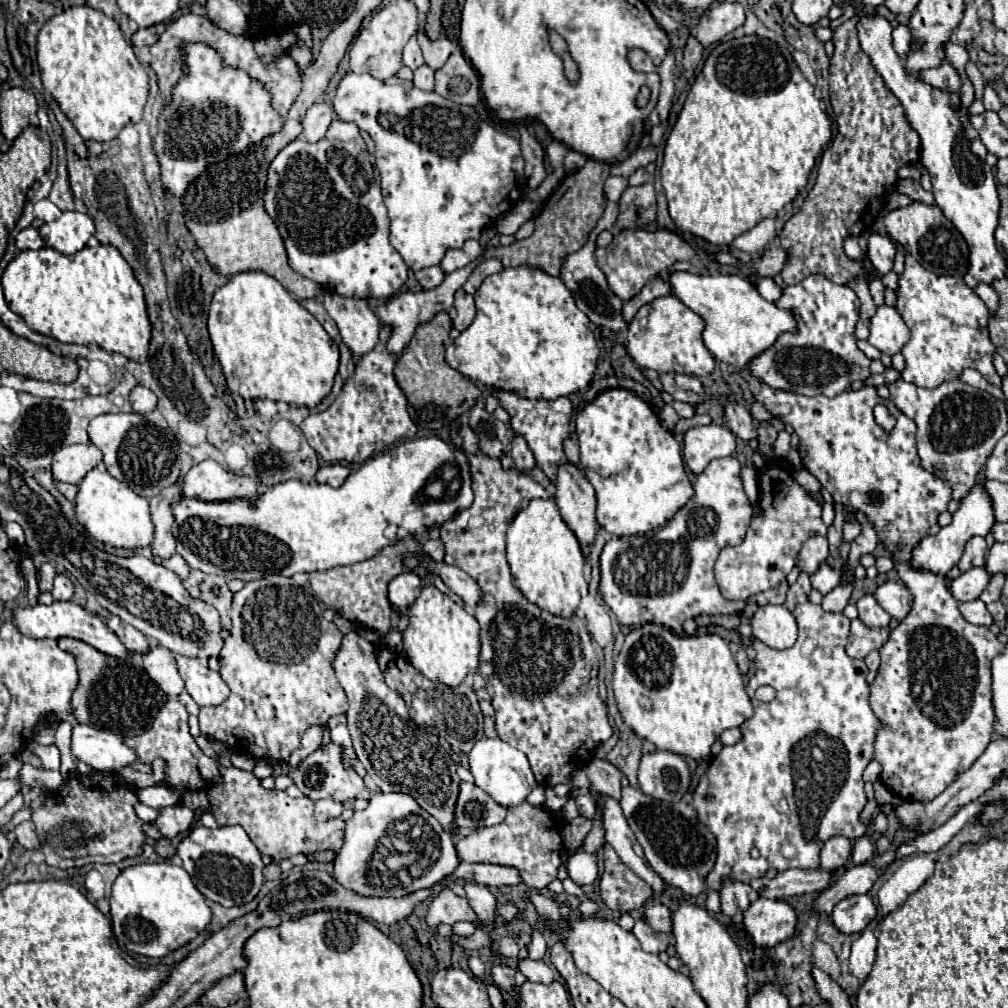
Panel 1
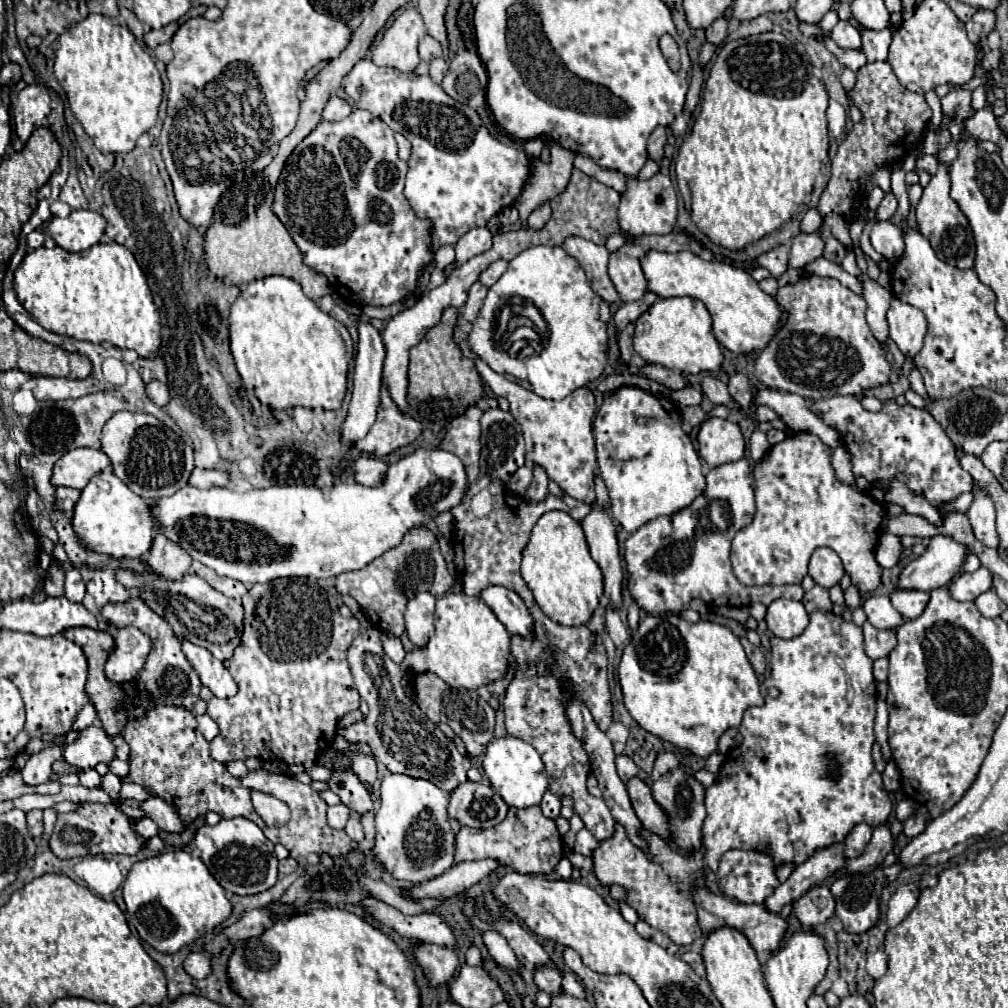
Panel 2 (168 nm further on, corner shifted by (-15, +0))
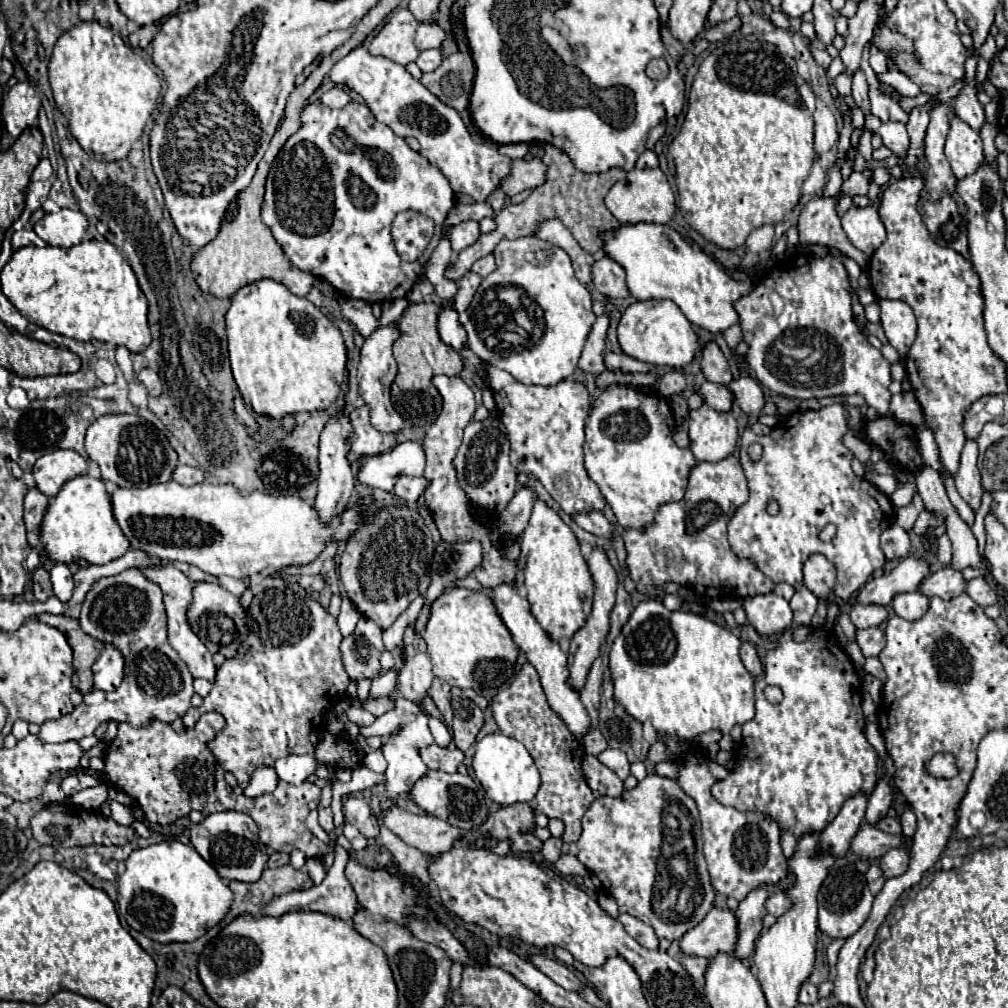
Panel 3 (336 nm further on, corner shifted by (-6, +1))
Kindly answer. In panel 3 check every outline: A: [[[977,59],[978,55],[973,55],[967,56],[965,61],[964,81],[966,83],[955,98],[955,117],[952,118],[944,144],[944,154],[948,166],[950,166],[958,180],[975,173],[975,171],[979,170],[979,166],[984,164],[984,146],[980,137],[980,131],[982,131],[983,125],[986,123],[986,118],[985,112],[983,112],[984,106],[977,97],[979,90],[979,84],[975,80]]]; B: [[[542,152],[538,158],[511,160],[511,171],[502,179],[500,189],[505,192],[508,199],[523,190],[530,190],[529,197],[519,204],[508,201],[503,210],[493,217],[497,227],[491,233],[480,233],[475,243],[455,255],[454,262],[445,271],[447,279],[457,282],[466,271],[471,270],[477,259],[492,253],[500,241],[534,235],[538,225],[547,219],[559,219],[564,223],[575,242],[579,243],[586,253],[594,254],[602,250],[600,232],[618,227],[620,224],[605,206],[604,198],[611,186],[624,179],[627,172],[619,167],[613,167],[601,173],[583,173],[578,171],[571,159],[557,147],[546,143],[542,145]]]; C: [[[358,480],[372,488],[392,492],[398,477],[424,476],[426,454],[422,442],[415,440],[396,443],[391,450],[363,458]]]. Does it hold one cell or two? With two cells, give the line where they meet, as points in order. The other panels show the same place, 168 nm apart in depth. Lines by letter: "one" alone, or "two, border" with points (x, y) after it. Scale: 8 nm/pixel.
A: two, border (955, 116), (957, 115), (979, 132)
B: two, border (541, 157), (542, 163), (546, 167), (545, 178), (542, 183), (539, 183), (530, 190)
C: one

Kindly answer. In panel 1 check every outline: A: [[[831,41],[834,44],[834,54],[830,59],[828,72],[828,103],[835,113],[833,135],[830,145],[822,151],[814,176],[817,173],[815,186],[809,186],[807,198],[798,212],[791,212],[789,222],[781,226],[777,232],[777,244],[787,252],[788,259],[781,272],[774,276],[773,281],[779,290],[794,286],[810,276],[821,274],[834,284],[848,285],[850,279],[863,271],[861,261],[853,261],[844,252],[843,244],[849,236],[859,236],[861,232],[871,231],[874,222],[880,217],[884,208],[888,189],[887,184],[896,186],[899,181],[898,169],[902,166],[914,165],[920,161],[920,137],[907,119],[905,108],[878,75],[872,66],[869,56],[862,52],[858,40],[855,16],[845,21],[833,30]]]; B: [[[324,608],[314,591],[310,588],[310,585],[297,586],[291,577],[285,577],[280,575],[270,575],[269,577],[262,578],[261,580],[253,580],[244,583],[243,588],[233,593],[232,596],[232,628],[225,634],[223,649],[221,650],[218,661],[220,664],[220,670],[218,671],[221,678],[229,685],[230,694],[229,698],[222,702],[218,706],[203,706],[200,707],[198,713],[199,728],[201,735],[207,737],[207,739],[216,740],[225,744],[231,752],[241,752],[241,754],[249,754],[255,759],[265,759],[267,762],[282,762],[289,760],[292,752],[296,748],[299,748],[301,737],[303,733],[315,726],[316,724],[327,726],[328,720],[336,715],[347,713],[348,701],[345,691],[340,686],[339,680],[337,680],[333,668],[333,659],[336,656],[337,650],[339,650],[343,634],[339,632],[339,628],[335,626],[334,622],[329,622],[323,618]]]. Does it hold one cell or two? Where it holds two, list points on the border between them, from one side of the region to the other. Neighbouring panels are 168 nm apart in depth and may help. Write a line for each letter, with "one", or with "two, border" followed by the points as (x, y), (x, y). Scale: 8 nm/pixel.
A: one
B: one

